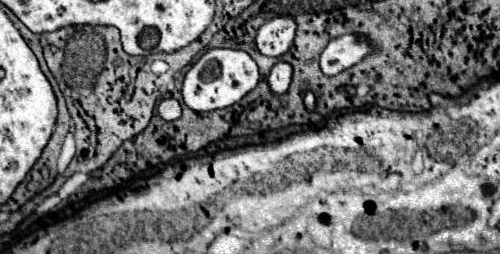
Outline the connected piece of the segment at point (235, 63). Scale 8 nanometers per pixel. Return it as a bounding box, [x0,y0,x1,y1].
[183,49,259,113]

